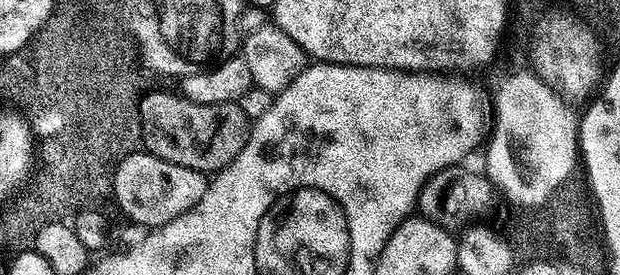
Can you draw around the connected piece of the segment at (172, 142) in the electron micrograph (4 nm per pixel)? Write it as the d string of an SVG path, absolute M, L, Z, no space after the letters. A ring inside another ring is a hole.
M159 88L140 98L137 121L143 133L142 149L169 164L181 164L181 168L193 168L206 175L224 170L235 159L237 152L245 148L252 128L238 102L197 104L180 93L166 94Z

